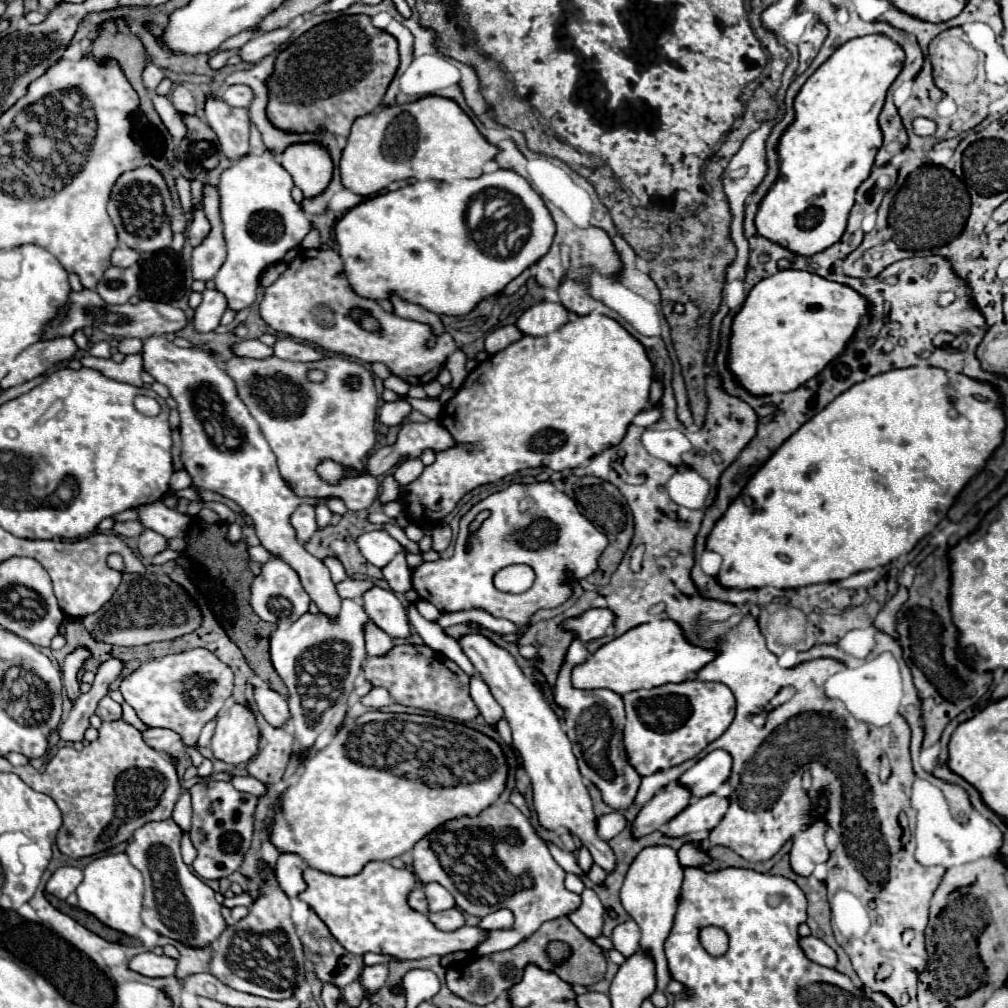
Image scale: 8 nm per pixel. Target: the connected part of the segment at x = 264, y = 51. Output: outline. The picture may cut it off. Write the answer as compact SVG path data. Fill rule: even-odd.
M289 27L275 29L275 31L267 31L267 33L259 33L249 43L245 43L237 51L237 55L245 63L257 63L263 57L267 57L269 53L273 53L279 45L283 45L289 39L289 35L291 35L291 29Z

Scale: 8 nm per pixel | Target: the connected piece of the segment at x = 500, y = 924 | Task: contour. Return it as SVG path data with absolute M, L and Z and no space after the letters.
M499 909L495 913L489 913L487 917L479 919L479 929L493 931L493 929L509 929L513 925L513 913L509 909Z

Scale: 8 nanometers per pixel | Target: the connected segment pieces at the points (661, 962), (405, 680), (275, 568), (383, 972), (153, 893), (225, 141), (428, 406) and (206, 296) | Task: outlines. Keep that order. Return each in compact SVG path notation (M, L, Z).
M647 847L631 863L625 883L621 887L621 905L641 929L641 951L645 955L649 955L655 963L655 979L657 979L655 987L657 989L649 997L655 1007L667 1007L665 987L671 981L671 975L669 975L663 943L665 943L665 939L671 931L673 919L675 919L681 883L683 883L683 867L679 865L677 853L671 847Z
M401 643L393 645L387 657L369 657L363 667L363 677L373 687L385 687L393 701L413 709L433 711L443 717L451 717L457 721L473 721L479 715L475 703L469 695L469 675L453 663L449 657L437 653L427 645L413 645Z
M271 555L271 559L267 563L263 563L261 573L255 577L255 581L251 585L251 607L257 613L257 617L263 621L277 623L277 625L283 621L293 623L303 613L307 613L309 603L311 603L311 599L309 599L307 591L303 589L295 569L291 569L291 565L281 561L279 555Z
M387 965L365 967L365 971L361 971L361 977L359 977L361 989L365 991L365 999L375 995L385 985L385 979L387 979Z
M171 819L147 823L133 833L125 853L129 861L141 871L145 881L145 927L187 947L201 949L215 943L227 925L221 917L221 905L215 901L215 891L209 889L209 885L183 863L179 853L179 841L181 829Z
M209 99L205 117L229 161L239 161L249 153L249 117L245 109L229 107L221 99Z
M407 399L411 405L413 405L413 409L417 409L417 411L421 411L423 415L427 415L429 419L437 419L439 417L439 413L441 413L441 407L437 405L437 401L429 401L429 399Z
M203 291L203 301L201 305L195 309L195 317L193 317L193 327L199 333L209 333L215 331L215 327L221 321L221 315L227 309L227 301L219 291Z

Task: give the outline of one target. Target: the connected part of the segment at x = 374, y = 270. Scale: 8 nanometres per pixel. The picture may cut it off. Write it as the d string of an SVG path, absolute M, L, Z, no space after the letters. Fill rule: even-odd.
M499 169L491 175L481 175L477 179L459 183L417 181L403 189L361 201L335 223L335 243L343 259L343 275L347 277L347 283L357 295L373 301L397 295L403 301L421 305L423 309L437 315L461 317L471 313L483 299L501 293L507 283L537 263L551 247L555 223L543 199L531 189L527 181L523 181L523 177L515 177L515 171ZM485 189L493 189L499 197L495 197L497 201L491 201L491 217L487 217L487 239L471 239L469 227L465 223L465 211L471 197Z

